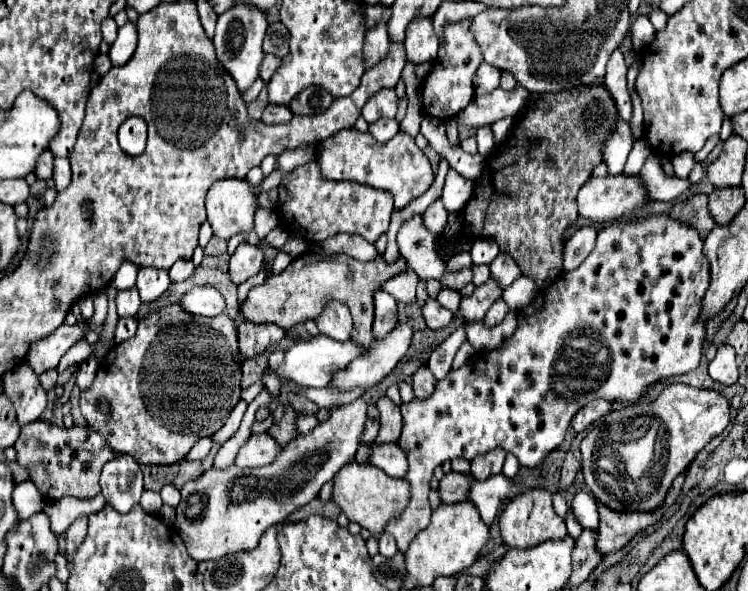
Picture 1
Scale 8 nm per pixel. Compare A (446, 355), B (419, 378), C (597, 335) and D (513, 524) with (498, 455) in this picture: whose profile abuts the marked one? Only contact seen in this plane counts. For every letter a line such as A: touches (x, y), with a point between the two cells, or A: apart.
A: apart
B: apart
C: touches (491, 450)
D: apart

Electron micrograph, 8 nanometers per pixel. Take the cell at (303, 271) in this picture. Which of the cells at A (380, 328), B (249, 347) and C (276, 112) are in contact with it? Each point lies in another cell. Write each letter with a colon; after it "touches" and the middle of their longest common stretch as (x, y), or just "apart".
A: touches (373, 312)
B: touches (266, 323)
C: apart

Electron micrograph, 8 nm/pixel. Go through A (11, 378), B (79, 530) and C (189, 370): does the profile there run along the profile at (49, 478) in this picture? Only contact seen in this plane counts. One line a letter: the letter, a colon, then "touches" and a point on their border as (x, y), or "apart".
A: touches (31, 421)
B: apart
C: touches (103, 438)

